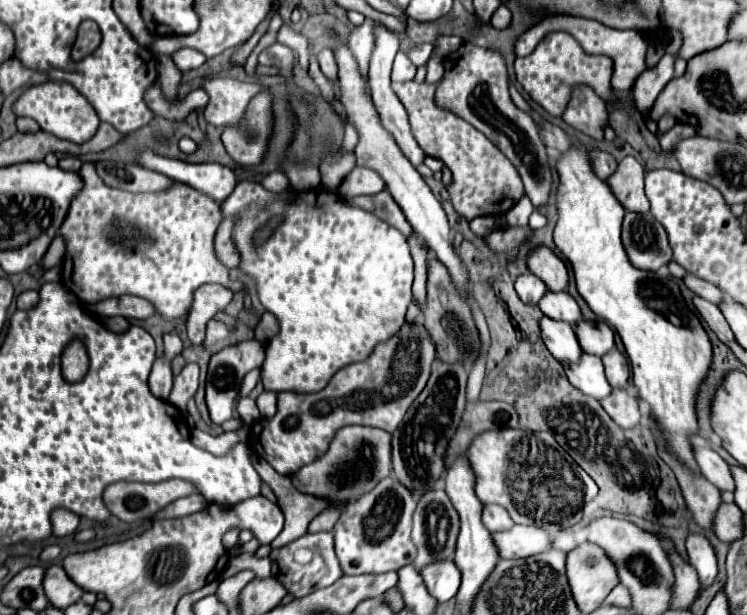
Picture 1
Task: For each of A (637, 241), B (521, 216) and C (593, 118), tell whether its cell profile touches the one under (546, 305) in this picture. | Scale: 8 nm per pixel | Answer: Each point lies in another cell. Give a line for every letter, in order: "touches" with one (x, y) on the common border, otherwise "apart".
A: apart
B: apart
C: apart

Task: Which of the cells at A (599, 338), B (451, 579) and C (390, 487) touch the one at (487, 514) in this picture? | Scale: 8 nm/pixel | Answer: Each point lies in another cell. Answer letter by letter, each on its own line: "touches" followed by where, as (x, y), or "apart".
A: apart
B: apart
C: apart

